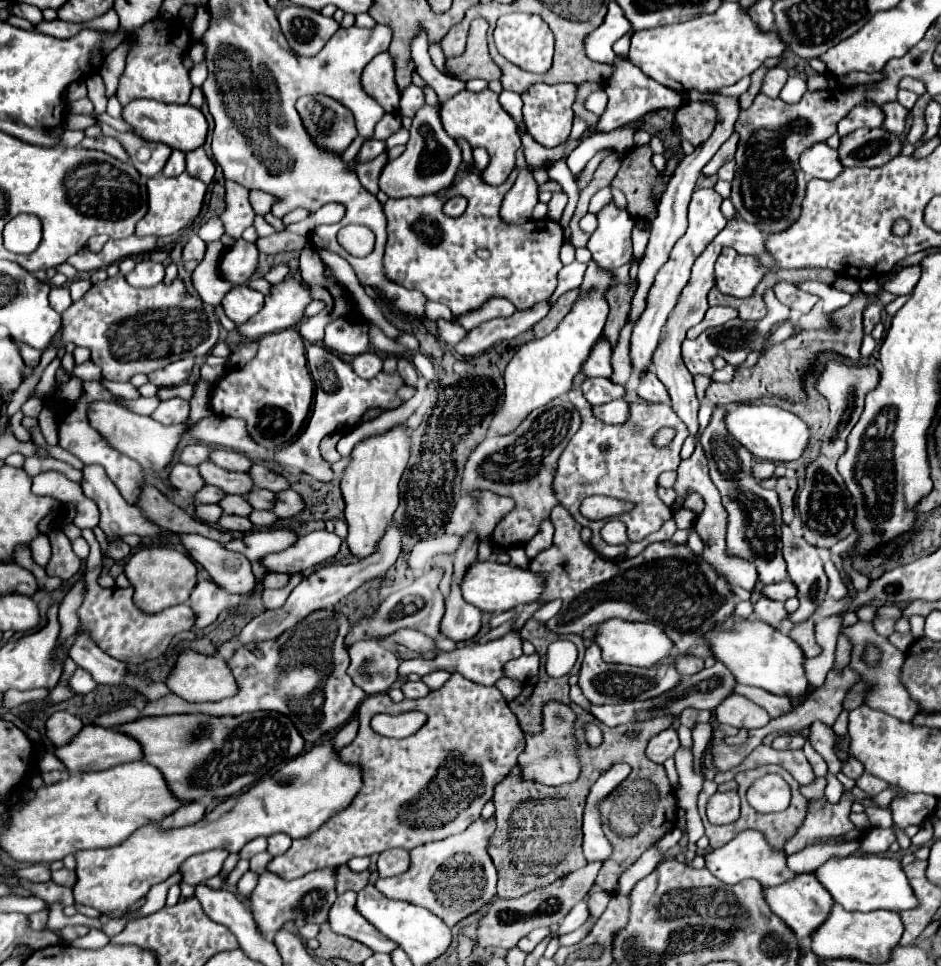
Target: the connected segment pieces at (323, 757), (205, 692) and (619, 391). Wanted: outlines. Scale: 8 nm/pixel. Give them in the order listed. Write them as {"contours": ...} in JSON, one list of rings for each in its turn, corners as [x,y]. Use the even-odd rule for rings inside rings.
{"contours":[[[[331,736],[329,740],[317,742],[303,754],[287,760],[273,776],[249,786],[247,792],[227,798],[195,824],[165,830],[161,824],[149,822],[119,846],[77,852],[75,902],[97,908],[99,912],[127,910],[133,902],[143,898],[151,886],[165,882],[173,872],[177,872],[189,856],[209,852],[213,848],[239,852],[253,838],[268,838],[279,832],[289,836],[309,836],[319,830],[323,822],[345,810],[359,794],[361,784],[361,768],[345,764],[339,758],[339,750],[335,750]]],[[[185,648],[179,652],[175,666],[171,668],[165,684],[169,686],[169,690],[173,694],[179,694],[181,698],[185,698],[189,702],[207,702],[207,700],[215,702],[215,700],[223,700],[223,698],[235,694],[235,690],[237,690],[235,680],[231,678],[231,670],[227,668],[223,658],[205,656],[191,648]]],[[[585,378],[581,384],[583,396],[591,406],[599,406],[617,398],[623,398],[625,390],[621,386],[615,386],[609,378]]]]}

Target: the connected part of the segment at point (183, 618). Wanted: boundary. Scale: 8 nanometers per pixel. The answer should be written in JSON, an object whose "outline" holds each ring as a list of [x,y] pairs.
{"outline":[[[87,566],[85,570],[85,592],[83,592],[83,602],[77,610],[77,618],[79,618],[79,632],[87,632],[89,638],[103,650],[107,652],[109,656],[117,658],[117,660],[123,660],[125,664],[141,664],[149,658],[157,658],[161,656],[169,642],[173,640],[173,636],[177,632],[185,632],[185,630],[191,630],[195,626],[195,612],[191,610],[189,604],[179,604],[179,606],[171,606],[171,608],[165,608],[157,614],[145,614],[141,612],[135,602],[133,602],[133,588],[101,588],[97,584],[97,576],[99,572],[93,572],[93,566]]]}

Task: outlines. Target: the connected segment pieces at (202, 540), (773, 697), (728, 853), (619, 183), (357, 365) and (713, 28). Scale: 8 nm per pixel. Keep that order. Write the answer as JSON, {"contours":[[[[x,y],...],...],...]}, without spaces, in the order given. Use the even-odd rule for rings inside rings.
{"contours":[[[[179,534],[179,540],[187,554],[191,554],[191,558],[209,572],[211,580],[227,592],[247,594],[255,588],[251,564],[243,554],[229,552],[219,542],[199,534]]],[[[737,684],[735,688],[743,688],[743,696],[749,698],[751,702],[755,702],[757,706],[765,708],[771,718],[791,710],[791,700],[785,696],[777,696],[777,694],[771,694],[763,688],[753,688],[753,686],[743,686],[743,684]]],[[[755,830],[755,832],[743,832],[737,838],[733,838],[727,846],[709,852],[705,856],[705,862],[707,862],[705,866],[715,878],[719,878],[725,884],[735,884],[735,882],[741,882],[743,878],[755,878],[763,886],[777,886],[777,884],[783,884],[787,878],[795,876],[795,872],[787,868],[785,858],[787,858],[785,854],[775,854],[775,850],[767,846],[763,834]]],[[[649,144],[633,148],[621,162],[621,168],[611,182],[627,198],[627,210],[633,218],[643,218],[649,214],[647,204],[651,202],[651,182],[655,182],[657,170],[651,164]]],[[[365,352],[365,354],[359,354],[351,362],[351,366],[353,370],[357,370],[361,378],[375,378],[383,370],[383,360],[375,352]]],[[[723,2],[713,14],[633,32],[629,60],[647,76],[671,90],[687,92],[689,88],[697,88],[699,92],[707,92],[749,76],[767,58],[781,56],[783,48],[785,46],[779,42],[779,36],[775,32],[763,34],[737,2]]]]}

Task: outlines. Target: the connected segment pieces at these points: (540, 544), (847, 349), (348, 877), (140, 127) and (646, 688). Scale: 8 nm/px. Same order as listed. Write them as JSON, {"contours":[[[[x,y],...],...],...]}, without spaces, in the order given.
{"contours":[[[[545,518],[545,520],[539,524],[537,534],[525,544],[525,550],[527,550],[529,560],[533,560],[539,552],[543,552],[547,546],[551,546],[551,542],[553,542],[553,524],[551,524],[549,518]]],[[[863,292],[853,296],[853,302],[845,308],[837,310],[829,316],[829,322],[835,326],[833,330],[801,330],[797,336],[791,336],[789,340],[771,346],[753,368],[741,368],[735,372],[735,378],[727,384],[711,382],[705,396],[711,404],[741,404],[741,402],[753,402],[761,396],[781,396],[789,402],[803,402],[805,394],[801,390],[801,376],[809,364],[809,360],[817,358],[819,352],[831,350],[841,356],[847,356],[851,360],[859,360],[859,348],[863,338],[863,306],[867,306],[867,296]]],[[[347,864],[339,868],[339,878],[337,878],[337,894],[343,894],[347,890],[359,892],[369,884],[369,870],[365,872],[353,872]]],[[[135,100],[135,102],[127,104],[127,108],[123,108],[123,120],[133,126],[135,134],[139,134],[147,140],[153,140],[153,142],[163,142],[163,144],[171,146],[173,150],[181,150],[185,154],[201,148],[205,144],[205,138],[209,132],[209,124],[207,124],[203,112],[189,104],[179,106],[179,104],[163,104],[163,102],[155,102],[155,100]]],[[[589,646],[585,652],[585,660],[581,664],[581,672],[579,672],[579,686],[585,694],[585,698],[591,704],[619,704],[619,702],[627,702],[627,700],[647,700],[647,698],[655,698],[667,690],[671,690],[671,686],[675,686],[675,682],[679,682],[679,672],[673,668],[671,658],[663,658],[659,660],[655,666],[651,668],[639,668],[639,666],[623,666],[623,664],[607,664],[601,660],[601,650],[599,646]]]]}

